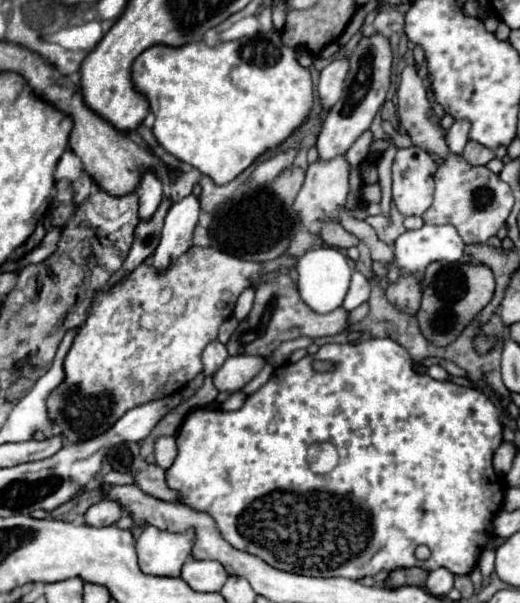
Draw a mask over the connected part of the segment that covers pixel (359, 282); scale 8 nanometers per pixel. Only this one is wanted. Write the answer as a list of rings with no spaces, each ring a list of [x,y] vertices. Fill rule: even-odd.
[[[353,271],[351,287],[349,287],[347,297],[343,301],[343,309],[351,311],[351,309],[359,307],[361,303],[365,303],[367,299],[369,299],[369,281],[359,271]]]

